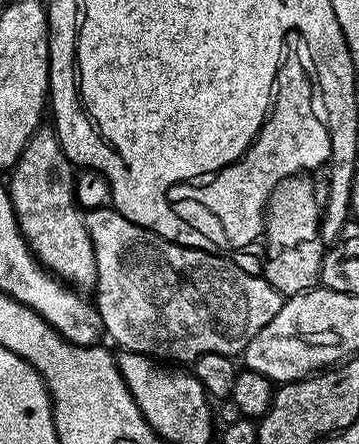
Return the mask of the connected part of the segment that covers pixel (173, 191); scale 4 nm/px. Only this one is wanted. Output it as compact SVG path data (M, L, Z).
M283 26L283 30L279 30L279 50L271 50L267 106L263 106L263 118L259 118L259 126L251 130L247 146L243 146L235 158L219 162L219 166L207 166L207 170L195 170L195 174L183 174L183 178L167 182L167 190L163 190L167 210L171 210L183 226L190 224L195 234L202 234L204 243L216 251L243 250L250 242L258 238L260 241L265 230L267 199L275 185L300 172L326 167L331 157L327 123L315 115L317 106L311 103L311 94L313 98L303 30L299 30L299 26Z

